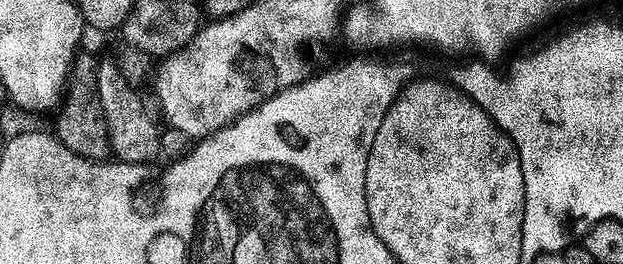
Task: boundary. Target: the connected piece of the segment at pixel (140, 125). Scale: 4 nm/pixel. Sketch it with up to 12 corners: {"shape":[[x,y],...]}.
{"shape":[[114,60],[97,91],[111,153],[130,165],[160,156],[160,126]]}

